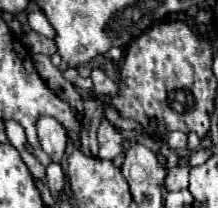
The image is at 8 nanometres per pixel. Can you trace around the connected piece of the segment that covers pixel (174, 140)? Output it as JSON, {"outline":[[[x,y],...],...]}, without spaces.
{"outline":[[[173,132],[169,138],[167,138],[167,144],[175,150],[179,150],[179,154],[183,154],[183,158],[179,160],[179,166],[185,166],[187,164],[187,150],[185,150],[185,144],[187,144],[187,136],[183,132]]]}

